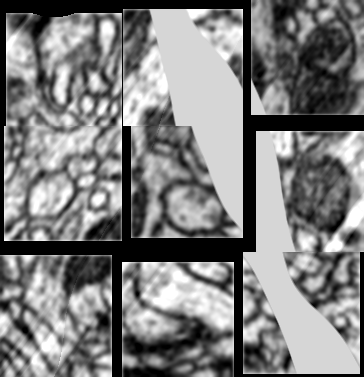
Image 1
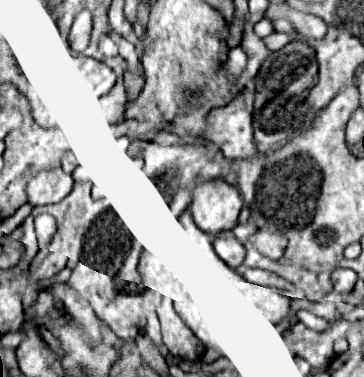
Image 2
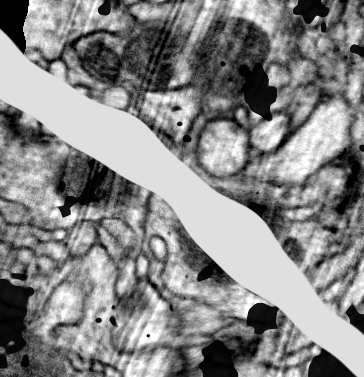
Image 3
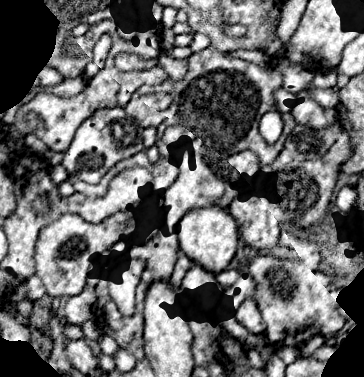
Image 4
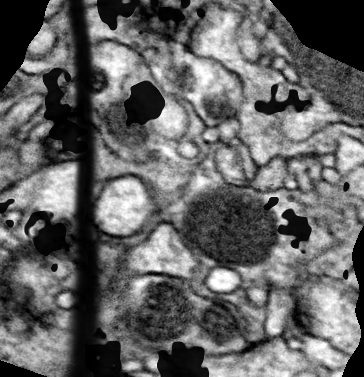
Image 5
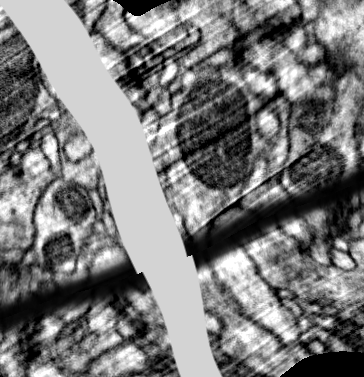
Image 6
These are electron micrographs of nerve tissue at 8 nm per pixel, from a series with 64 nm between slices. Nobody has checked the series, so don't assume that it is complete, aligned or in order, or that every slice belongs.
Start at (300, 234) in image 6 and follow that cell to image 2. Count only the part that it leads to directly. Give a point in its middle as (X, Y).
(270, 246)

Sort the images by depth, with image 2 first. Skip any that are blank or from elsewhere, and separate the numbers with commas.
2, 1, 3, 5, 4, 6

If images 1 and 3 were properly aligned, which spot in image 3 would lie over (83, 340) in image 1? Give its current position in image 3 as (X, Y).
(345, 250)

